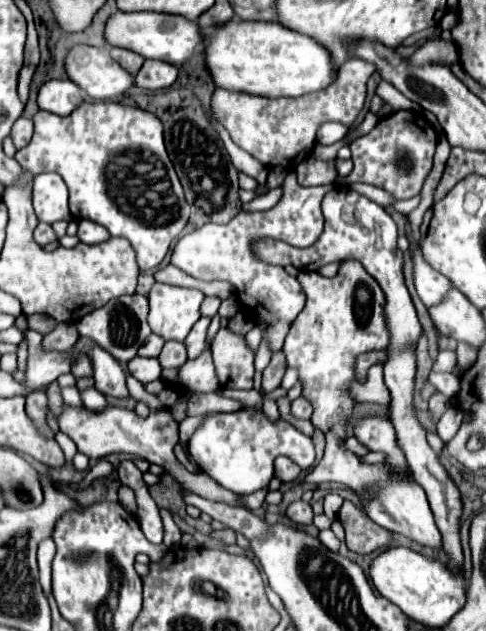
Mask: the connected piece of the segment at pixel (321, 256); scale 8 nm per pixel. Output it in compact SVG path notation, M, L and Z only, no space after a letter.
M335 185L331 193L323 199L323 217L325 217L325 229L315 245L307 249L291 247L281 241L261 241L261 245L255 247L255 253L271 263L271 265L293 265L301 271L319 271L323 265L333 261L345 261L355 259L359 261L371 277L383 287L383 293L387 297L385 313L387 313L387 325L391 329L391 345L389 345L389 361L385 363L385 385L391 391L391 415L393 425L397 431L397 443L405 453L407 465L419 481L419 485L425 489L431 511L435 515L437 527L443 535L443 547L449 553L449 565L455 565L457 569L463 563L461 543L459 543L459 517L461 517L461 497L455 487L455 483L449 479L445 467L441 465L439 457L431 451L423 427L413 419L413 387L415 387L415 343L421 333L421 323L417 319L415 305L411 301L411 295L405 287L403 279L403 253L397 247L397 225L391 219L391 215L371 199L363 197L361 193Z

